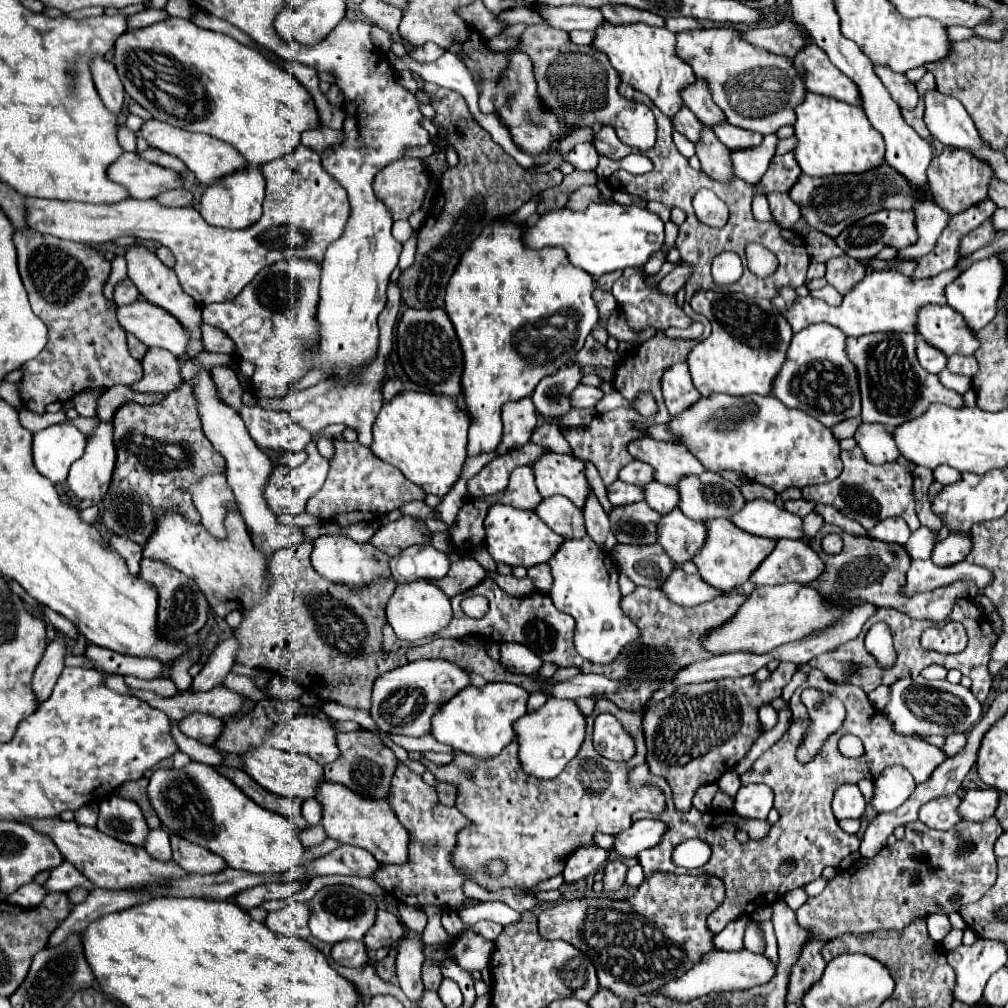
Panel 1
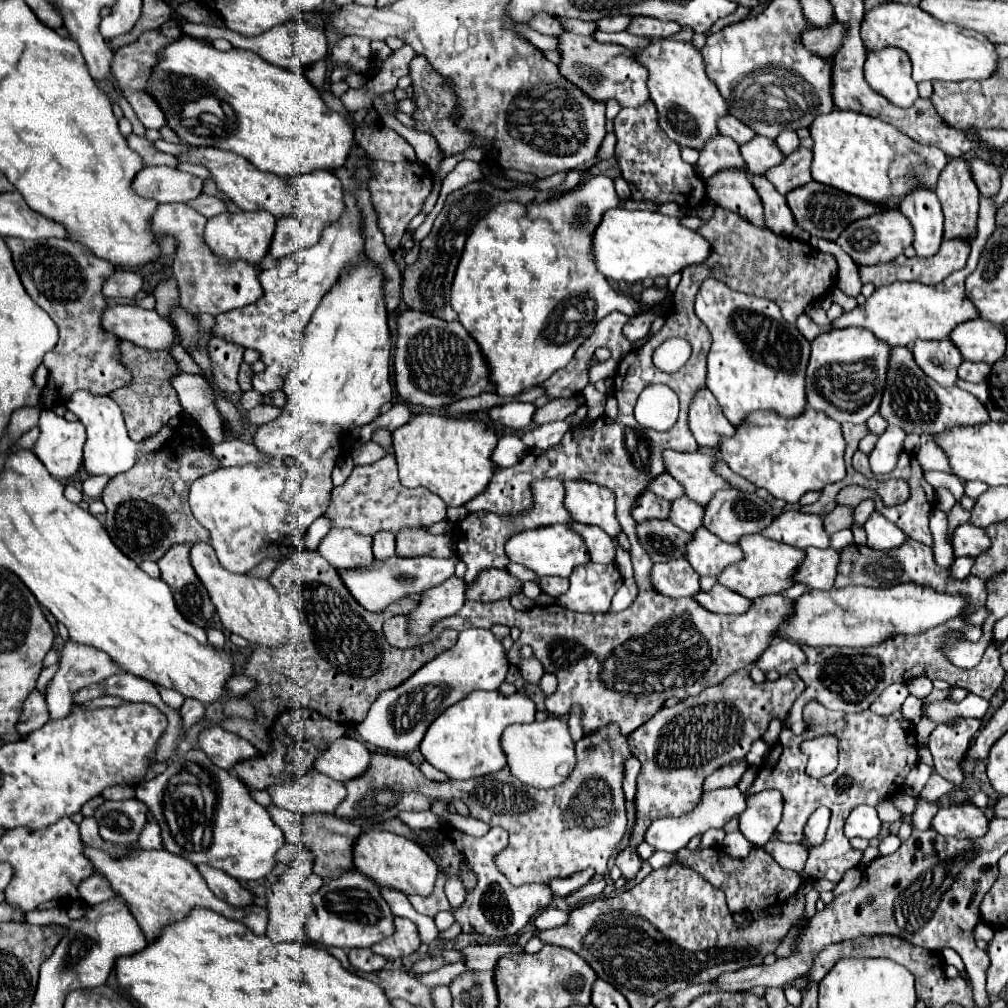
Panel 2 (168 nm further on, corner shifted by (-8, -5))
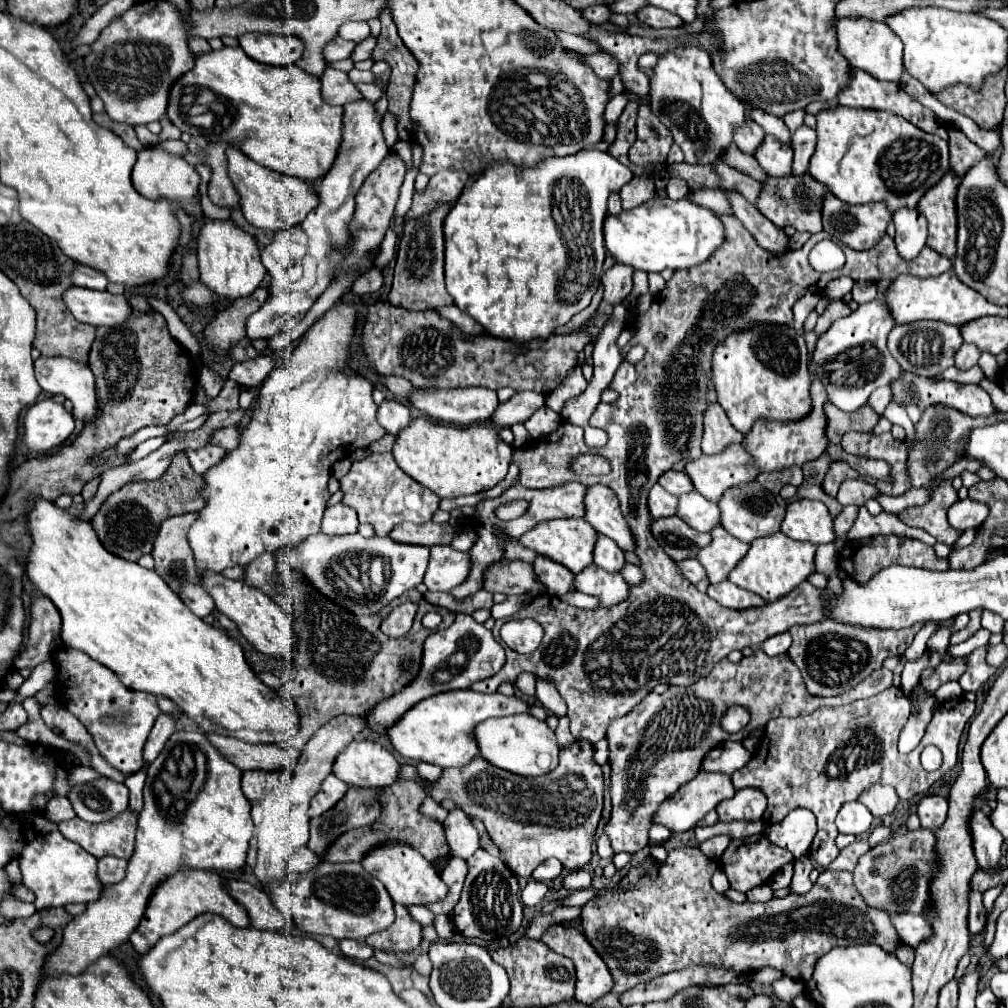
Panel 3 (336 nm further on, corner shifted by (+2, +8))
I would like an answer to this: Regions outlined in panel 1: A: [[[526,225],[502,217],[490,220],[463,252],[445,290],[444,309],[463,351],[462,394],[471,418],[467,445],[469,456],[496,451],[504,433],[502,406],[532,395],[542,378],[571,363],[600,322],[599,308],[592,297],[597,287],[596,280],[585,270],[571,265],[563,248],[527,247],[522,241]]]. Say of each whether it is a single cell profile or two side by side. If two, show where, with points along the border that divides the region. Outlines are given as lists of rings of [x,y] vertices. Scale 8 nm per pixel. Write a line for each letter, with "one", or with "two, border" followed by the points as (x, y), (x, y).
A: one

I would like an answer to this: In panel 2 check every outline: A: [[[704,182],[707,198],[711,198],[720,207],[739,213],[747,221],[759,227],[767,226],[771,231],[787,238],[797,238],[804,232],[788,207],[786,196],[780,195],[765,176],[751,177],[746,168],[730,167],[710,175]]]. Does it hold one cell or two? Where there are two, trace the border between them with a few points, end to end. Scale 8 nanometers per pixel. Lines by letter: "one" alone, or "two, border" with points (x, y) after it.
A: two, border (751, 177), (749, 179), (762, 203), (765, 225)

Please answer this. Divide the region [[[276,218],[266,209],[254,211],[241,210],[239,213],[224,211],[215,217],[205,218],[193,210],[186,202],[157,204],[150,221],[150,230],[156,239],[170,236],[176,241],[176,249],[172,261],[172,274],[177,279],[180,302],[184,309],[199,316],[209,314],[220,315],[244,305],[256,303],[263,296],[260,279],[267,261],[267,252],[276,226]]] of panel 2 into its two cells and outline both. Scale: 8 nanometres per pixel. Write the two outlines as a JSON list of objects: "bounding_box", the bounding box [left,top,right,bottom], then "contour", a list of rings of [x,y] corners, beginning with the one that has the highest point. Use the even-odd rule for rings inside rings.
[{"bounding_box":[150,202,264,316],"contour":[[[186,202],[157,204],[150,221],[150,230],[156,239],[170,236],[176,241],[176,249],[172,261],[172,274],[177,279],[180,302],[184,309],[199,316],[209,314],[220,315],[244,305],[256,303],[263,296],[260,279],[264,270],[263,264],[252,264],[244,259],[226,261],[207,245],[204,229],[208,218],[193,210]]]},{"bounding_box":[204,209,276,264],"contour":[[[266,209],[254,211],[241,210],[239,213],[224,211],[208,218],[204,229],[205,242],[215,254],[226,261],[244,259],[247,263],[263,264],[267,261],[267,252],[276,226],[276,218]]]}]

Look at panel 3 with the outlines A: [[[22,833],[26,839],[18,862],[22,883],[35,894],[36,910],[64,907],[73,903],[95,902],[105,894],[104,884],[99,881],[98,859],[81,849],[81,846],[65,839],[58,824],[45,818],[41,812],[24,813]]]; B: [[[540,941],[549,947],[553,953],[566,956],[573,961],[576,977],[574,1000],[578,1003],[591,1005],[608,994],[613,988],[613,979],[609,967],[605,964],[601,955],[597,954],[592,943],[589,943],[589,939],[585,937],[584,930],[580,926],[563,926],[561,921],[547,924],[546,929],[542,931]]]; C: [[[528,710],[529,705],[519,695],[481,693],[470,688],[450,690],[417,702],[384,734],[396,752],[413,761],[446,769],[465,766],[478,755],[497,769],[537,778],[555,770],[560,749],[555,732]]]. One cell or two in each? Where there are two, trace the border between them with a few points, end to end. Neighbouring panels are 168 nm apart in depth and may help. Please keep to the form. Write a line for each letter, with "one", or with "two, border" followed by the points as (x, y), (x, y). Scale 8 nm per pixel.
A: one
B: one
C: two, border (526, 712), (492, 716), (477, 724), (472, 729), (472, 740), (478, 754)

